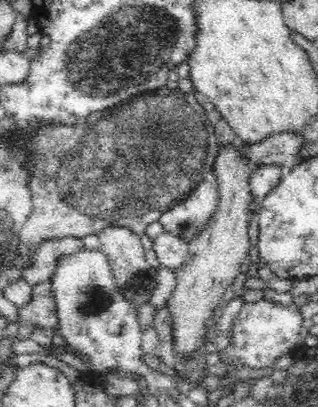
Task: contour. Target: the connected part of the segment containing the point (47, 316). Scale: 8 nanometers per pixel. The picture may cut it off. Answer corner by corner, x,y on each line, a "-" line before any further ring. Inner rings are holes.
54,282
42,283
33,288
32,303
28,307
18,308
20,325
34,323
39,328
53,328
60,333
60,318

